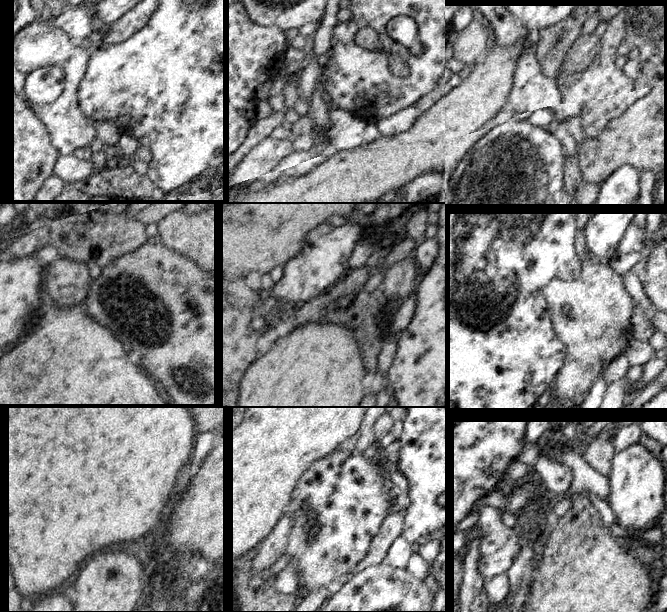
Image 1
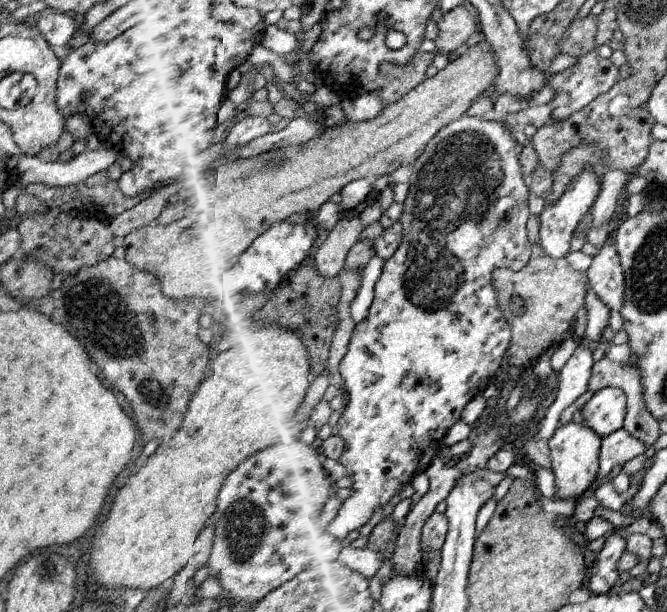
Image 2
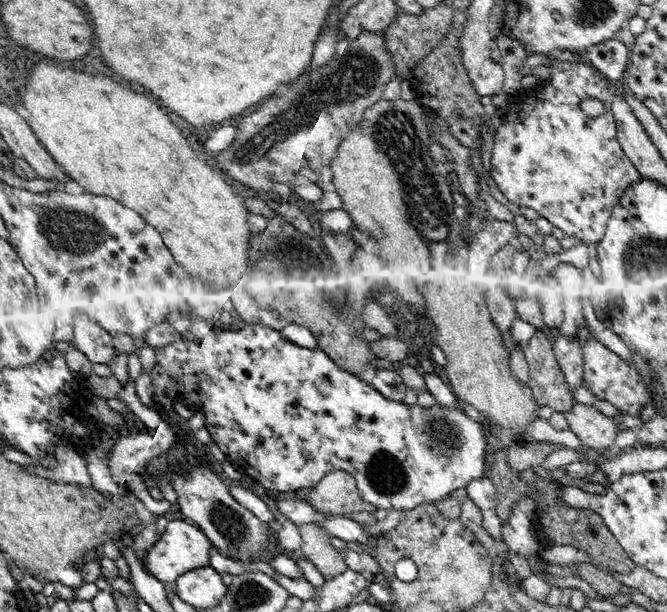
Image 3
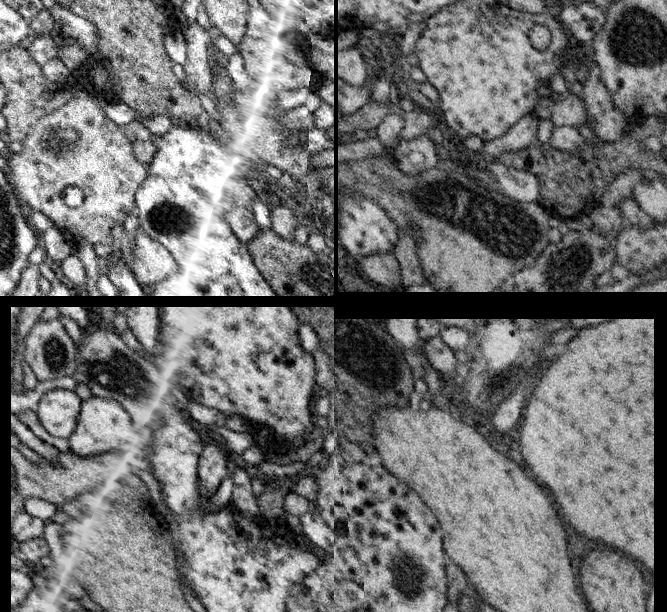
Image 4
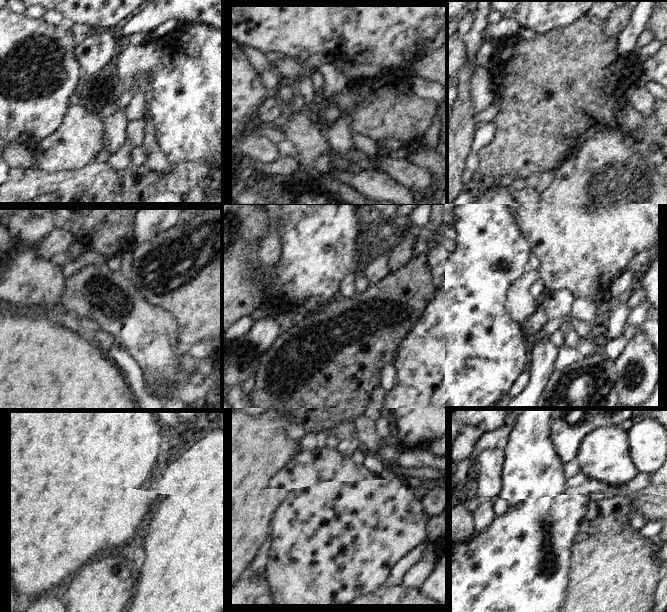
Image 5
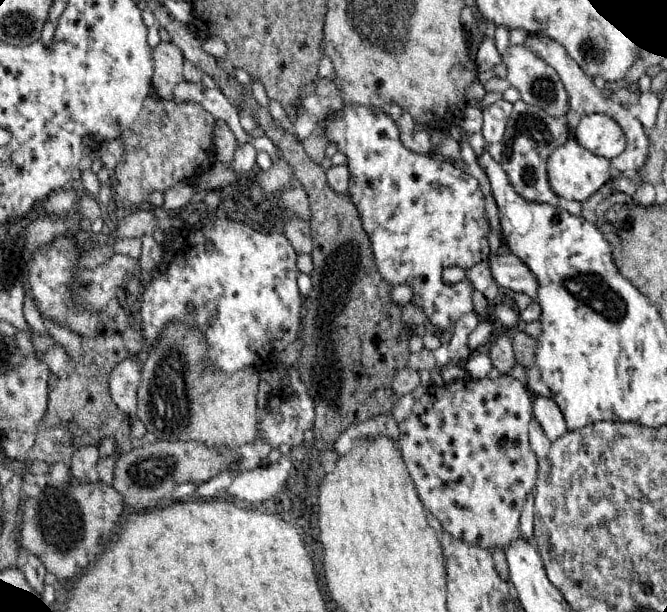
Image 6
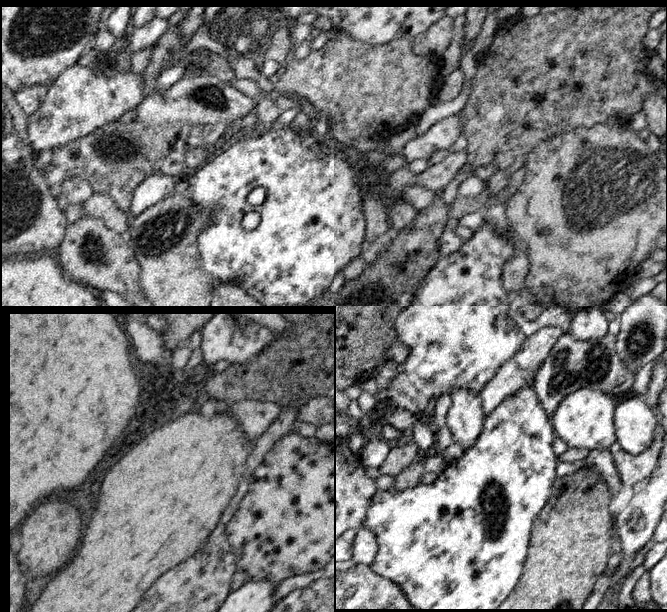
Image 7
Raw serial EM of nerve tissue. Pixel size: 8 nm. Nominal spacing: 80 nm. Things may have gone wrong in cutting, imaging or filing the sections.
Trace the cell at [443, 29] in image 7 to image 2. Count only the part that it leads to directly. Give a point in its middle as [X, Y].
[456, 27]

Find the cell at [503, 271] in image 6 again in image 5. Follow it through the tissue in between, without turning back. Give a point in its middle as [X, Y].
[488, 470]

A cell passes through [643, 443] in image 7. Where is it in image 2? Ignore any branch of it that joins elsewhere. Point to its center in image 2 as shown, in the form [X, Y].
[605, 412]

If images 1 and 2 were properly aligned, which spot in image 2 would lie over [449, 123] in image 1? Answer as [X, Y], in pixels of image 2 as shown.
[433, 107]

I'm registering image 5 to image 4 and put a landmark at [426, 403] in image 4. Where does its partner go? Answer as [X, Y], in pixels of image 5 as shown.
[244, 403]

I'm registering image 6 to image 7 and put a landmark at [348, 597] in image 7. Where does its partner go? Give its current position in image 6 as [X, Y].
[582, 463]

